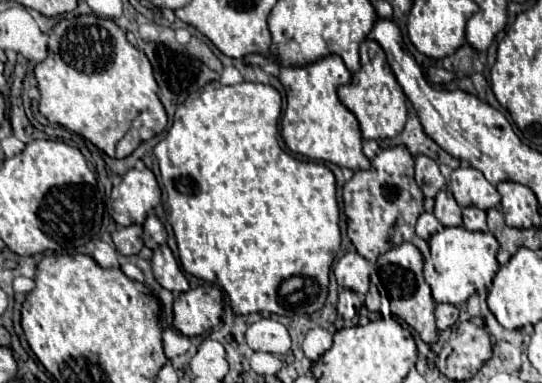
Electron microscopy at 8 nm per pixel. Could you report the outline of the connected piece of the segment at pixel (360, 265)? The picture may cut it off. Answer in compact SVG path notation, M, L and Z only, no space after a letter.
M345 253L335 265L335 279L343 289L355 293L367 293L371 265L359 253Z

